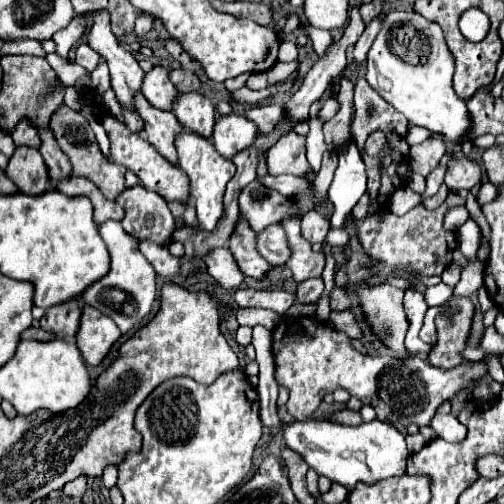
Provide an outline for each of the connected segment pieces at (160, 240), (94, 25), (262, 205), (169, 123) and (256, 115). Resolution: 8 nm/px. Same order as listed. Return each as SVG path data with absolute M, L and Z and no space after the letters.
M138 183L120 193L116 203L126 211L122 225L128 233L134 233L134 237L142 241L154 241L162 247L170 243L176 223L164 197Z
M106 9L90 11L84 17L90 21L88 31L86 31L88 45L108 61L112 89L118 101L124 107L132 107L132 95L140 89L144 71L140 69L132 53L128 53L114 37L112 27L110 27L110 13Z
M252 181L240 191L240 215L250 223L254 233L260 233L266 225L280 223L292 211L298 209L290 205L288 197L264 187L260 181Z
M142 93L134 95L134 107L146 123L146 141L152 143L158 149L158 153L164 155L170 163L176 163L174 133L178 133L178 129L182 129L178 119L172 115L172 111L154 109Z
M266 103L266 105L248 109L246 117L252 119L262 133L272 133L278 127L278 123L286 119L286 111L284 111L284 105L280 103Z

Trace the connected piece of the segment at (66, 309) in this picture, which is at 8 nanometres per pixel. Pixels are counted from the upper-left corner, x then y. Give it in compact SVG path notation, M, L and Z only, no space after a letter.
M78 297L46 309L44 317L40 319L40 327L56 333L58 337L74 337L78 331L78 325L80 325Z

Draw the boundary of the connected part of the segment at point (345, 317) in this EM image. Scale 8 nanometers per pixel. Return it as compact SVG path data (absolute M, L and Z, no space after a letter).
M332 311L330 317L328 317L328 323L334 329L346 333L348 337L360 337L360 329L358 329L358 325L354 321L354 315L350 311Z

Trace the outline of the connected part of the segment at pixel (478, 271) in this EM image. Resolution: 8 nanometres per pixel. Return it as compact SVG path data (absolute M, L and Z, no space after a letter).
M482 261L468 263L468 267L462 269L462 277L460 277L458 285L454 287L454 295L456 297L470 297L474 293L474 289L478 289L482 285L482 277L484 277Z

